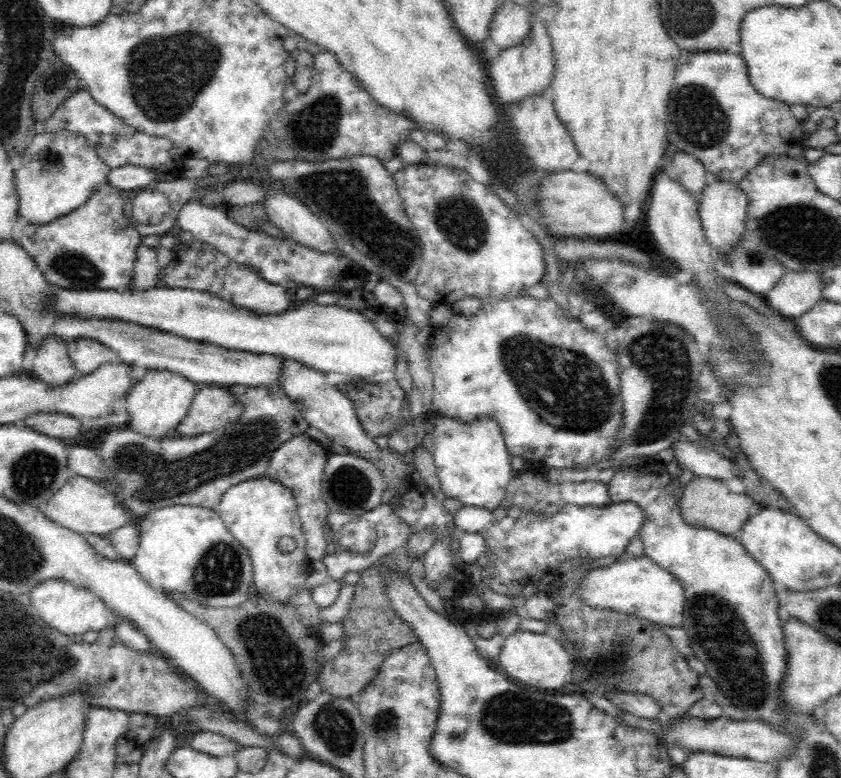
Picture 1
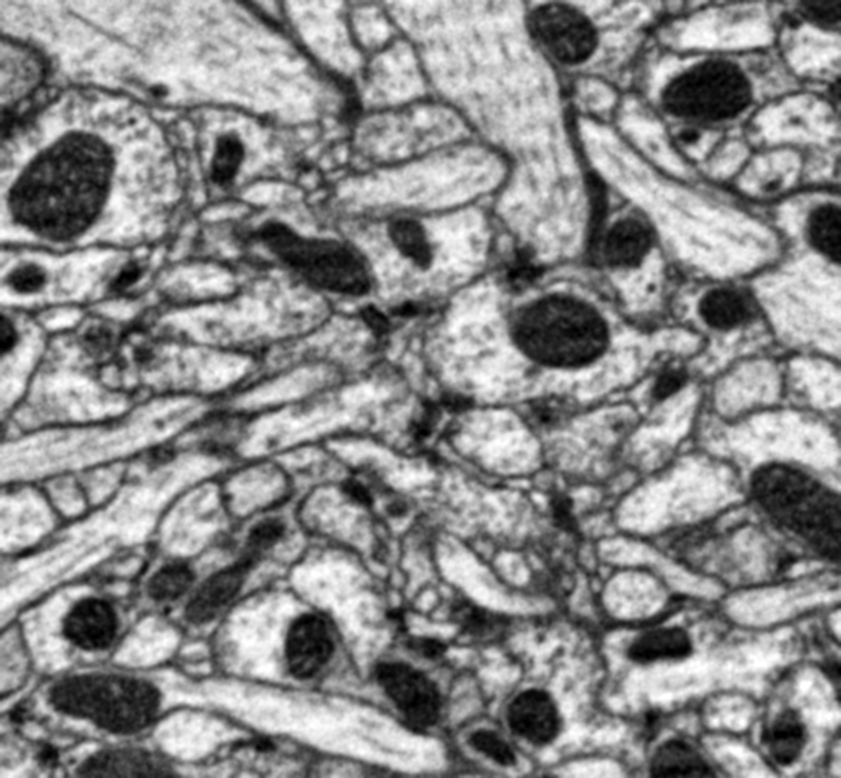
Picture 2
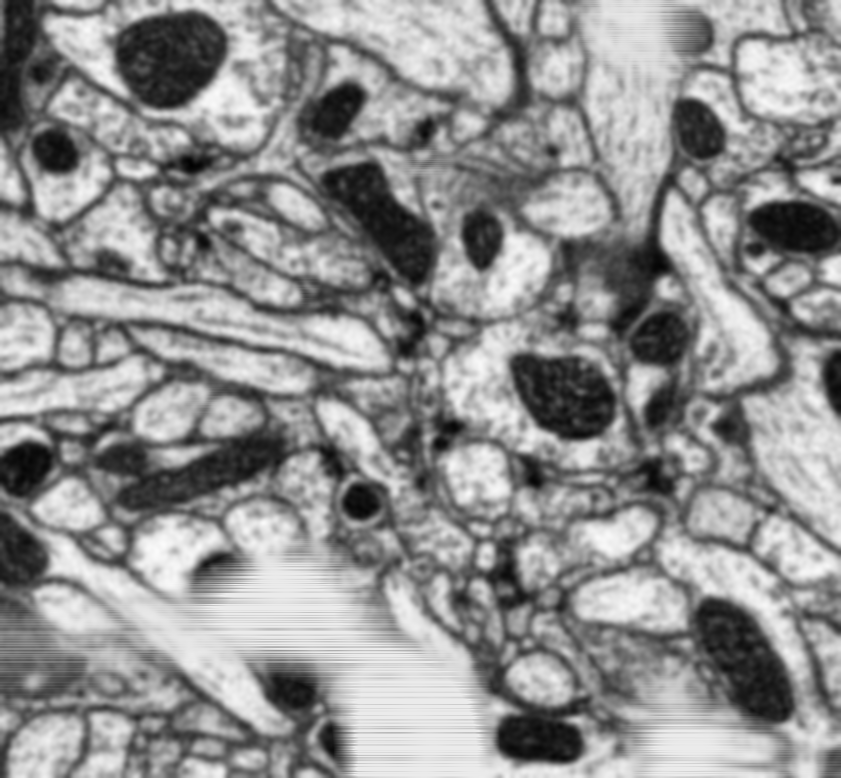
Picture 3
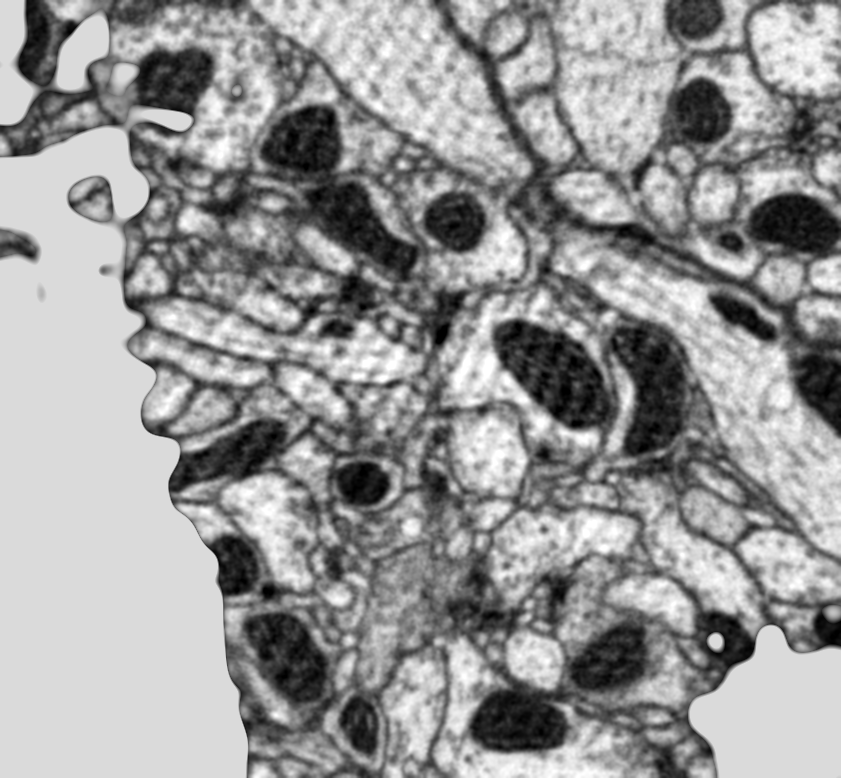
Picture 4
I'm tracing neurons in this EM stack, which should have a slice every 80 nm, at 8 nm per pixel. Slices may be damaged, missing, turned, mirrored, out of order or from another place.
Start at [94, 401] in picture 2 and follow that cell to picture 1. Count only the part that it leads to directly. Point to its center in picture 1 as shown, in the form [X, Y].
[94, 248]

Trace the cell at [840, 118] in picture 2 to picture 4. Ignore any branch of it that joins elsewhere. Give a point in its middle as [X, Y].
[838, 275]

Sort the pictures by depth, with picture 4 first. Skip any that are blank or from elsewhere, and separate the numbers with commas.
4, 1, 3, 2

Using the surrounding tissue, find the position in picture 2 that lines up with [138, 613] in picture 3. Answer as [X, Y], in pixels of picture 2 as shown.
[249, 706]

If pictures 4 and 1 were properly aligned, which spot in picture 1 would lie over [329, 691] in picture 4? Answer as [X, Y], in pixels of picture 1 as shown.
[300, 686]

